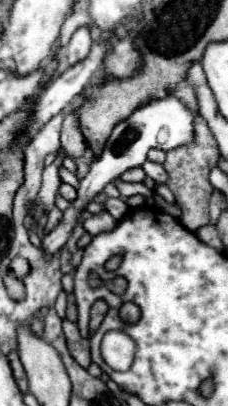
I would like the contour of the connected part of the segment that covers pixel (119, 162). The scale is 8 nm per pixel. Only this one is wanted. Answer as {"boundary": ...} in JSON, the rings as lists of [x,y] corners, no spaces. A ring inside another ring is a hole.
{"boundary":[[[169,93],[163,99],[155,99],[155,101],[147,103],[145,107],[139,107],[129,119],[125,119],[123,123],[119,123],[113,129],[113,133],[111,133],[111,137],[109,137],[103,153],[99,155],[99,159],[93,159],[89,173],[81,179],[81,185],[77,189],[77,193],[79,193],[77,199],[71,203],[71,207],[67,211],[63,211],[63,219],[49,233],[43,235],[43,251],[47,255],[57,253],[69,241],[73,229],[79,223],[79,215],[85,211],[85,207],[89,205],[89,201],[95,195],[99,195],[107,183],[115,181],[127,169],[141,167],[147,161],[147,151],[151,147],[169,151],[169,149],[175,149],[175,147],[185,145],[189,141],[193,141],[193,113],[173,93]]]}

